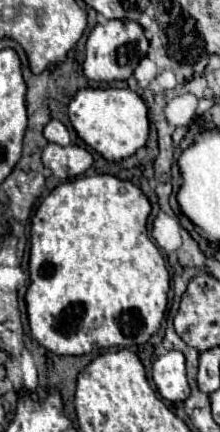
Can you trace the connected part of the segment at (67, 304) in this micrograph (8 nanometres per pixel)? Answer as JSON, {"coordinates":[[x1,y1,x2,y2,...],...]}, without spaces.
{"coordinates":[[109,174,91,176,91,178,85,176,85,178,77,178,73,182,61,184,41,202,41,206,37,208,37,212,33,216,33,226,31,226,31,254,29,254,31,284,29,284,27,294,25,294,25,304,27,304,27,318,29,318,31,336,43,348,47,348,49,352,59,354,59,356,89,354,95,350,95,344,97,344,97,348,135,348,135,346,145,344,159,330,161,320,165,316,165,308,167,308,169,272,165,268,165,260,163,260,161,252,149,240,149,234,147,234,149,212,151,212,151,204,135,184,117,180,115,176,109,176]]}

